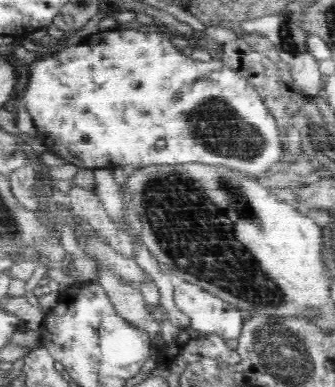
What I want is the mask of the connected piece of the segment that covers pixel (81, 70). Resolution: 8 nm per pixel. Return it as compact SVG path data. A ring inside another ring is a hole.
M119 28L109 29L107 31L99 31L98 34L92 34L85 39L84 42L80 42L78 45L73 45L72 47L67 47L61 49L54 54L47 55L43 57L43 60L37 59L34 63L29 65L29 81L25 88L23 101L25 103L27 112L32 117L33 123L39 131L40 140L39 148L43 148L53 152L53 154L61 156L65 159L65 162L69 164L75 164L78 168L111 168L119 167L119 164L133 165L135 168L139 169L149 165L157 164L186 164L187 162L199 162L201 165L213 165L213 166L223 166L225 168L235 170L237 173L241 172L243 174L249 174L251 177L258 176L261 172L265 173L267 170L271 169L271 166L277 164L281 158L283 158L283 143L281 143L281 133L279 133L279 126L276 124L276 119L271 114L271 111L267 109L267 104L263 102L263 99L259 96L258 90L255 89L253 85L243 76L237 74L226 65L226 63L221 62L221 60L209 60L203 62L201 60L193 60L193 58L187 58L185 54L181 54L179 50L175 50L175 46L170 41L169 38L165 37L163 32L139 32L137 29L123 29L123 32L119 32Z

